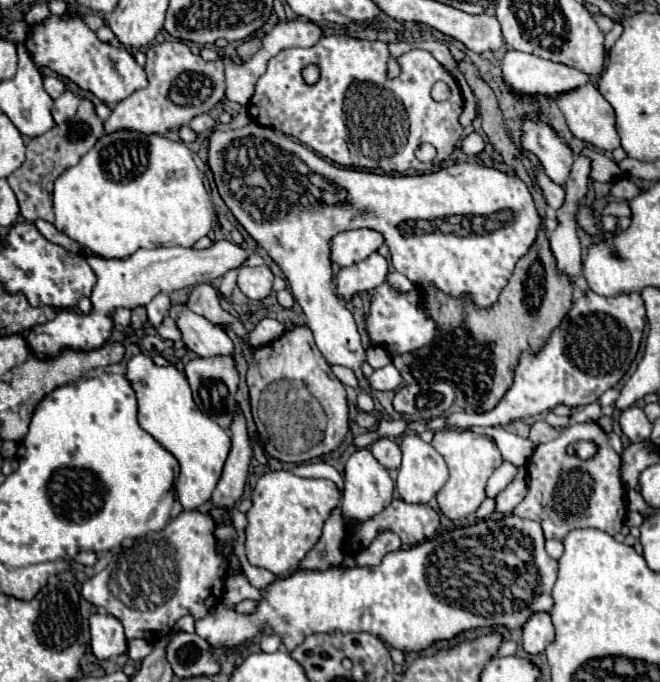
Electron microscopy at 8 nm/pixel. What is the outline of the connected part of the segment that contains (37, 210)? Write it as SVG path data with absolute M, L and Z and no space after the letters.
M83 100L75 118L69 122L67 130L57 130L57 126L53 126L47 134L37 136L27 144L25 162L21 164L21 168L17 168L7 178L11 190L15 192L15 196L19 200L21 216L27 222L37 222L37 220L53 222L55 220L55 214L53 214L53 184L55 184L55 180L65 170L79 164L79 160L95 146L95 142L99 140L101 134L103 134L103 120L97 118L93 102Z

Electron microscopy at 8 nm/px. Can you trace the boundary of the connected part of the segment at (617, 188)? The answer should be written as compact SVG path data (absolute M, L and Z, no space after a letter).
M621 178L621 180L617 180L615 184L613 184L613 188L611 188L611 194L615 196L615 198L627 198L627 200L631 200L631 196L635 196L635 194L639 194L641 190L629 180L629 178Z

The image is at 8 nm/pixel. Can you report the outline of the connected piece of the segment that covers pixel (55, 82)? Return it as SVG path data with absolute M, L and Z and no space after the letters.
M49 76L49 78L45 78L45 90L47 90L47 94L51 98L59 98L65 92L65 86L63 86L63 82L59 78Z

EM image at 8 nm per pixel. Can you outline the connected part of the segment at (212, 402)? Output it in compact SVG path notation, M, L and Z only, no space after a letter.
M213 356L213 358L193 358L185 368L189 386L193 390L193 400L207 414L215 420L223 430L229 430L233 418L241 412L237 402L237 388L239 388L239 372L237 360L233 356Z

